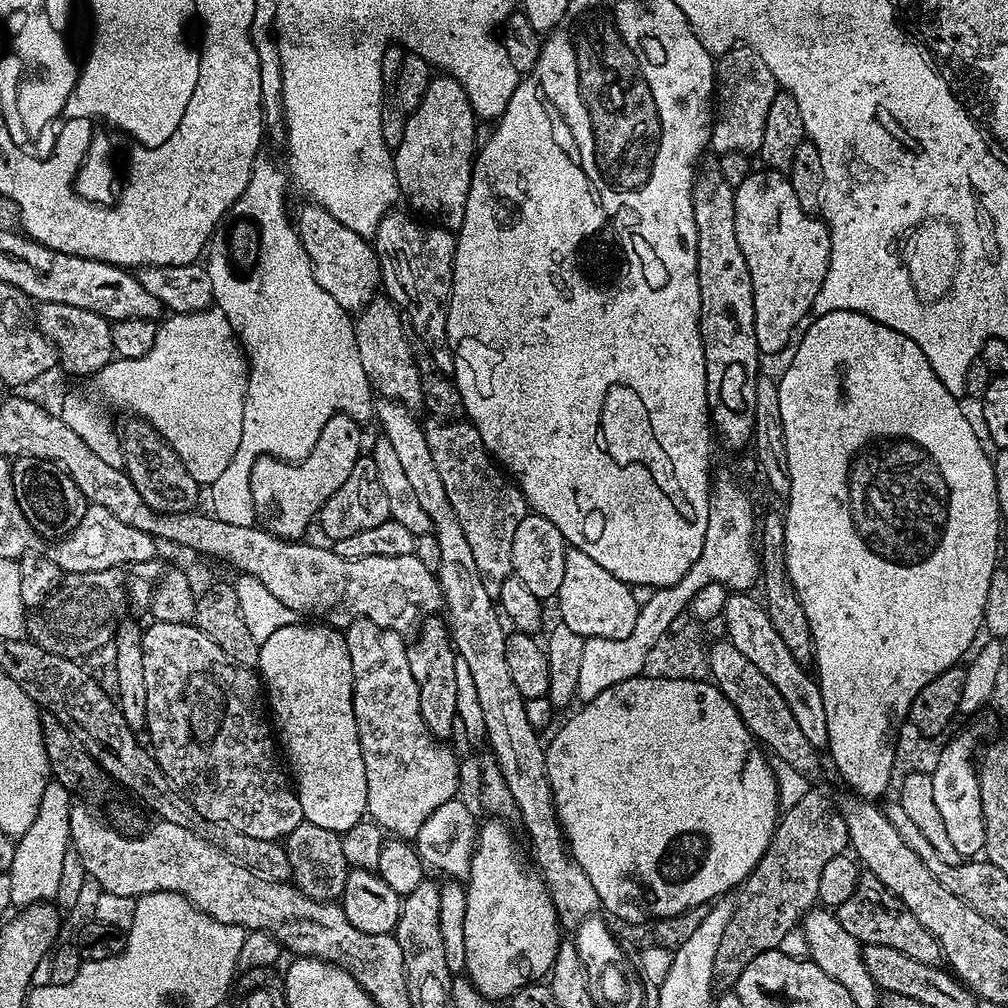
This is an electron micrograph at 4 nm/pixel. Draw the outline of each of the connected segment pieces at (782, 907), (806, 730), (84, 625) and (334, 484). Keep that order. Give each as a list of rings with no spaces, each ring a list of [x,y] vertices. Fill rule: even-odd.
[[[809,790],[795,806],[783,809],[772,836],[766,854],[758,862],[758,866],[740,885],[734,896],[734,914],[730,914],[730,922],[722,934],[722,943],[718,946],[718,958],[714,958],[715,987],[720,990],[735,989],[738,978],[742,978],[742,970],[758,958],[763,952],[774,952],[788,936],[792,927],[801,923],[802,917],[818,904],[818,882],[822,878],[822,870],[830,858],[845,855],[849,847],[846,822],[842,818],[835,799],[831,800],[824,792]]]
[[[733,591],[724,606],[723,620],[724,628],[728,631],[725,632],[726,639],[738,646],[738,650],[742,650],[742,654],[746,654],[746,658],[750,658],[750,662],[754,662],[754,666],[758,666],[758,670],[762,670],[762,674],[766,674],[766,678],[774,682],[774,690],[778,690],[778,694],[786,698],[786,706],[790,706],[790,711],[794,713],[802,735],[817,750],[827,749],[826,706],[822,702],[822,690],[817,677],[807,676],[804,673],[807,672],[805,665],[797,662],[794,654],[790,654],[786,642],[782,642],[778,630],[774,630],[770,623],[770,614],[764,609],[763,603],[757,597],[755,600],[748,592]]]
[[[107,568],[93,572],[70,572],[61,579],[43,604],[35,609],[36,616],[26,620],[26,636],[51,654],[83,661],[99,648],[113,643],[112,615],[124,608],[124,568]]]
[[[346,415],[332,416],[322,430],[312,453],[299,462],[278,460],[275,456],[260,456],[252,467],[250,490],[256,508],[259,527],[281,540],[303,537],[308,523],[317,519],[320,507],[346,482],[354,462],[362,454],[360,448],[361,425]]]

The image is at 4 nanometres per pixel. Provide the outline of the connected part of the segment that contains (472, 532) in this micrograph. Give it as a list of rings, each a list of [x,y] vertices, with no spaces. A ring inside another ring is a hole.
[[[452,418],[447,422],[432,423],[436,424],[425,423],[423,429],[426,442],[430,446],[430,454],[434,458],[434,466],[438,466],[438,478],[442,478],[446,486],[446,498],[450,498],[450,506],[454,508],[454,514],[462,526],[462,534],[466,534],[466,542],[470,542],[470,551],[474,554],[478,574],[482,574],[482,586],[486,586],[488,593],[496,598],[502,590],[502,584],[513,575],[514,530],[518,530],[518,522],[522,522],[522,518],[529,515],[528,501],[496,463],[492,453],[482,442],[478,430],[467,419]]]

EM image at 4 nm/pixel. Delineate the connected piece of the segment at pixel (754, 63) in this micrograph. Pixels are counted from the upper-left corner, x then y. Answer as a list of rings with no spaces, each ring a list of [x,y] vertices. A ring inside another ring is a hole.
[[[747,46],[728,49],[715,61],[715,66],[711,151],[716,151],[716,154],[759,153],[762,134],[766,130],[766,113],[770,110],[770,102],[774,102],[778,91],[774,74],[770,74],[770,66],[766,66],[760,55]]]

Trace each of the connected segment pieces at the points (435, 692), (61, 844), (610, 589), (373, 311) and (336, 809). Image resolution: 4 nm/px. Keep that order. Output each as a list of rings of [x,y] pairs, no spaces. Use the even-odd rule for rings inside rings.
[[[436,614],[427,617],[419,625],[416,634],[416,641],[408,644],[408,661],[410,674],[414,674],[414,682],[418,686],[420,713],[433,736],[448,738],[452,735],[458,710],[458,678],[454,678],[454,666],[458,657],[452,634],[448,631],[447,623]]]
[[[49,779],[46,790],[42,790],[42,802],[38,802],[38,815],[26,834],[15,841],[14,862],[7,873],[8,896],[23,910],[38,904],[55,901],[59,890],[59,874],[63,856],[69,847],[70,810],[74,803],[73,793],[57,780]]]
[[[569,547],[566,554],[566,571],[562,574],[562,586],[558,593],[560,600],[559,619],[574,634],[582,637],[622,639],[634,630],[638,622],[640,605],[634,602],[631,587],[623,584],[610,570],[602,570],[590,554]]]
[[[373,298],[360,309],[354,323],[358,358],[362,362],[362,370],[366,370],[366,378],[372,383],[373,389],[385,400],[397,400],[407,408],[419,409],[423,405],[420,377],[422,368],[420,364],[416,365],[416,356],[412,353],[413,341],[406,331],[400,309],[387,298]]]
[[[297,622],[282,626],[282,630],[270,634],[270,638],[260,644],[258,675],[266,693],[267,707],[274,717],[278,744],[286,757],[287,767],[296,768],[294,787],[304,819],[331,832],[342,834],[350,830],[350,826],[365,819],[368,799],[366,764],[362,762],[358,722],[354,718],[352,667],[345,633],[323,622]]]

